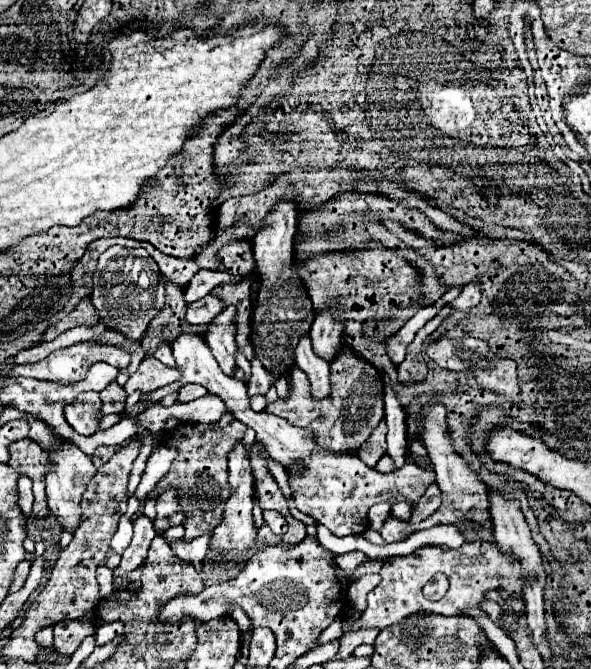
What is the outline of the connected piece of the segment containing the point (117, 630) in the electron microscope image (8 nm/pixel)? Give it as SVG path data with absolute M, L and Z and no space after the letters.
M120 621L111 622L111 624L101 624L95 631L96 646L107 644L107 642L110 642L118 634L123 634L123 632L124 624Z

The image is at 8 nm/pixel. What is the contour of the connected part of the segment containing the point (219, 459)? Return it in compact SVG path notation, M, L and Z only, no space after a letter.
M235 420L225 430L211 430L205 424L181 424L169 434L169 444L179 448L179 456L175 458L171 470L167 476L159 482L159 486L165 490L167 486L173 486L181 498L183 512L187 512L185 526L185 540L193 540L197 536L203 536L207 530L213 530L219 524L219 518L223 514L223 502L227 502L227 494L231 494L227 486L227 462L229 452L243 440L243 434L247 432L247 426L243 426L239 420Z

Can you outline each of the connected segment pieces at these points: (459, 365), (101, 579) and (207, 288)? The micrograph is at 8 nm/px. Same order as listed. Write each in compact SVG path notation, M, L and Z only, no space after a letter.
M441 338L435 340L427 346L427 354L431 360L435 360L441 368L449 370L459 370L459 372L469 372L477 378L479 388L491 390L495 394L501 394L505 398L511 398L513 404L521 402L521 388L519 388L519 378L517 378L517 362L513 358L501 358L493 350L489 350L489 344L477 338L459 338L459 340L449 340Z
M99 566L97 570L97 582L99 582L99 590L101 590L101 598L107 598L107 594L111 594L113 588L113 572L105 566Z
M199 270L191 282L185 288L185 302L191 304L193 300L199 300L207 296L215 286L219 284L233 284L241 281L243 276L227 274L227 272L217 272L217 270Z

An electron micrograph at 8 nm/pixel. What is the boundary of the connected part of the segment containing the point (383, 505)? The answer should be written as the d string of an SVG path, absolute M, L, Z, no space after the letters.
M380 502L373 505L373 508L369 510L369 526L373 530L379 530L383 520L391 516L391 504L389 502Z

